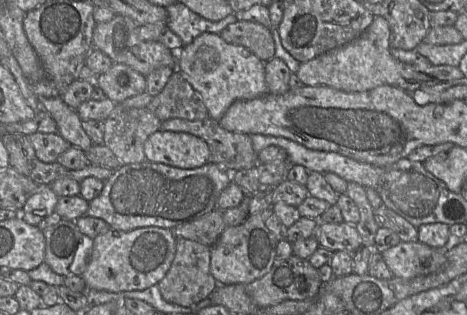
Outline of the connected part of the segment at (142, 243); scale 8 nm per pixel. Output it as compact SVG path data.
M142 227L132 231L109 228L93 239L93 248L82 274L87 288L113 293L144 290L158 284L169 270L176 252L171 229Z

